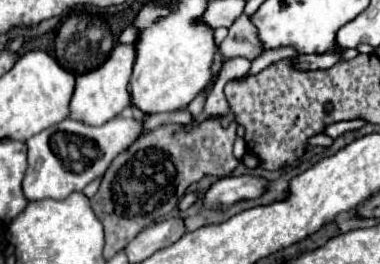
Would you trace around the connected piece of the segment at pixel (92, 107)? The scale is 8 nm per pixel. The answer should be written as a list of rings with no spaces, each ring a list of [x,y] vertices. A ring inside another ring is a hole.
[[[117,43],[113,47],[109,59],[101,67],[77,75],[75,91],[73,91],[73,97],[71,97],[71,103],[69,103],[69,117],[79,121],[79,123],[85,123],[85,125],[103,125],[109,119],[123,113],[129,105],[127,85],[129,85],[129,79],[131,79],[135,57],[137,57],[135,43],[131,43],[131,45]]]

